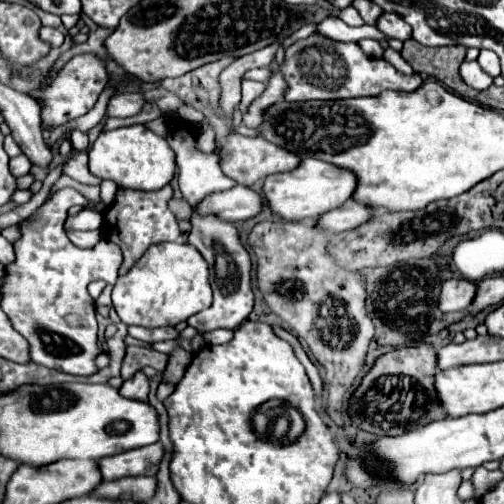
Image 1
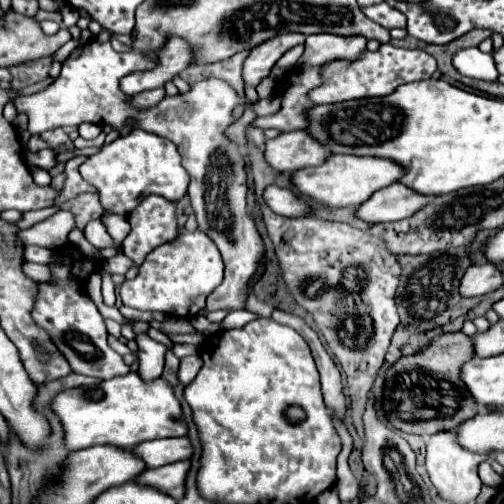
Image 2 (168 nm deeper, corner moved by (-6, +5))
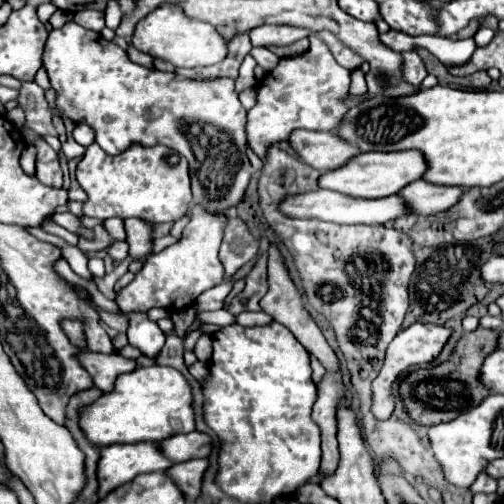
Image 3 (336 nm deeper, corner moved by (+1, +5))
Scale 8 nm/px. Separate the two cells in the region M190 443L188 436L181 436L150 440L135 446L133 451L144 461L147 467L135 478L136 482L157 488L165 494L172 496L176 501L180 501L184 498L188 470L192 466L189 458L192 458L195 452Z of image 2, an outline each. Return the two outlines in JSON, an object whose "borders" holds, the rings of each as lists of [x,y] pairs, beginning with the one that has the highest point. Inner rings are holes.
{"borders":[[[[188,436],[162,438],[138,444],[133,451],[147,468],[158,468],[192,458],[195,449],[190,443]]],[[[190,460],[173,462],[158,468],[147,468],[135,478],[142,485],[152,486],[180,501],[185,495]]]]}

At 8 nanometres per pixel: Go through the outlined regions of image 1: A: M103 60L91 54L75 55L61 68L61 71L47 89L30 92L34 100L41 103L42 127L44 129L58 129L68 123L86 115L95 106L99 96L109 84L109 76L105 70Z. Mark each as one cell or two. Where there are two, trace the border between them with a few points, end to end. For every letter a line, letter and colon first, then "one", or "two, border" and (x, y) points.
A: one

